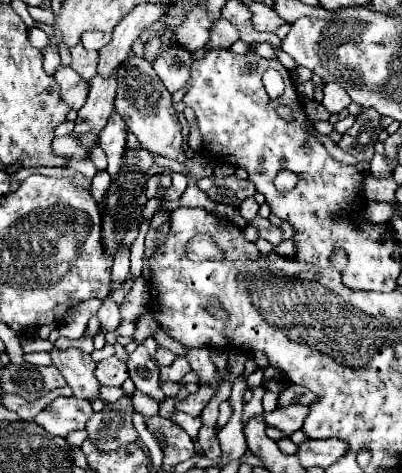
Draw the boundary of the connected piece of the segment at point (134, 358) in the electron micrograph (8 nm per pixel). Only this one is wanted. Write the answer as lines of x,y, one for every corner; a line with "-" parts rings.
138,345
128,359
128,371
130,371
130,379
134,381
136,389
150,395
152,399
156,399
158,403
162,403
166,399
166,395
160,389
160,369
158,365
152,361
150,353
146,351
146,347

